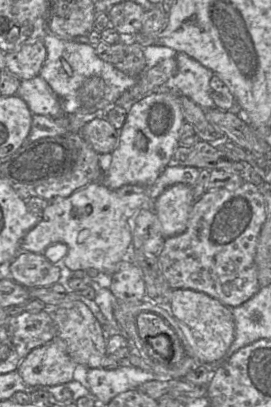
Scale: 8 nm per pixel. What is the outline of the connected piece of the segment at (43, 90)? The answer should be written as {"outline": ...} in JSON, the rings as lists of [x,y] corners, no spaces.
{"outline":[[[40,76],[22,80],[16,95],[27,103],[32,114],[64,121],[61,102],[47,82]]]}

